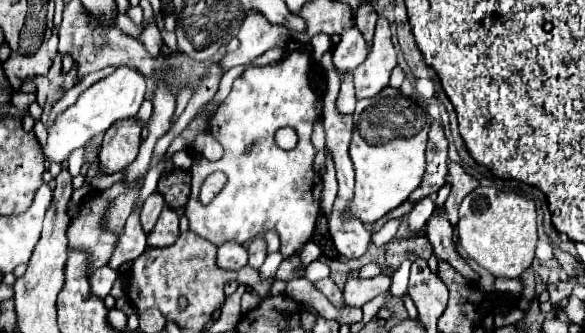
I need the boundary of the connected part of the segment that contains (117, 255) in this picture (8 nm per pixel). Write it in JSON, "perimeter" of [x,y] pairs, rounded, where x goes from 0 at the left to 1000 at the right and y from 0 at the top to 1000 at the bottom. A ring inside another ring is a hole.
{"perimeter":[[[226,637],[219,649],[219,667],[215,667],[215,685],[212,685],[212,703],[188,775],[188,805],[202,811],[212,787],[226,787],[232,781],[243,751],[250,745],[250,703],[239,679],[239,661],[236,661],[236,637]]]}

